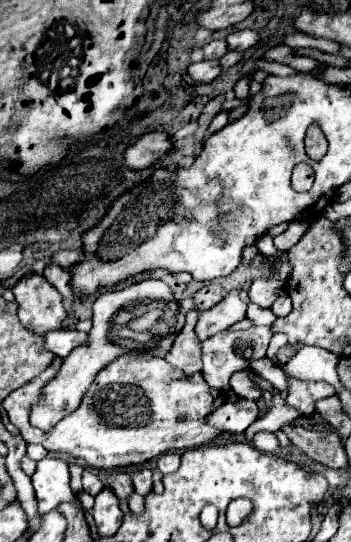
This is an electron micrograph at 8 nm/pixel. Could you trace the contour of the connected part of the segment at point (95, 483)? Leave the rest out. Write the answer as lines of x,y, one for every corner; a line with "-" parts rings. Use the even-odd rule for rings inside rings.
84,470
84,476
82,476
82,484
84,484
84,490
88,490
92,496
96,496
100,490
102,490
102,480
96,476
96,474
92,474
90,470

